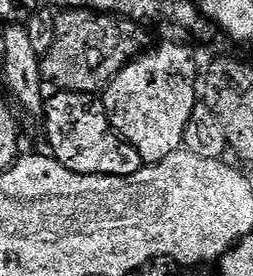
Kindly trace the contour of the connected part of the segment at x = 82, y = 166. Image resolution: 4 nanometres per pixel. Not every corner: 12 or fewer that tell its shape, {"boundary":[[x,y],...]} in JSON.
{"boundary":[[55,91],[50,156],[77,175],[142,169],[94,93]]}

